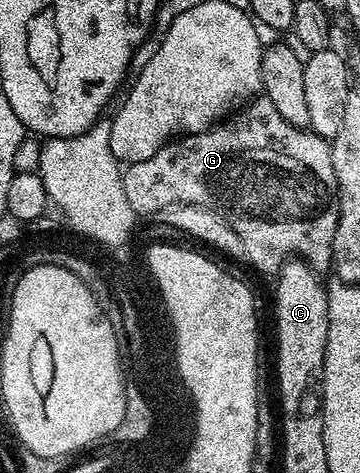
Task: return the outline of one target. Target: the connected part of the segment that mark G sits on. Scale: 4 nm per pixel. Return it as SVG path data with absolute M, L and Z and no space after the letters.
M260 95L253 101L247 102L242 109L231 114L230 117L222 120L210 129L203 130L202 133L188 133L178 139L172 139L149 159L141 159L141 163L133 163L123 169L123 186L125 187L125 199L129 199L129 207L133 207L136 215L154 215L163 208L171 205L197 205L201 208L209 209L218 214L227 222L229 227L237 233L237 238L244 244L244 255L248 262L255 269L260 269L263 273L278 274L279 268L292 259L302 259L315 270L323 275L331 269L331 256L333 255L333 235L337 231L337 219L339 218L339 192L337 191L337 179L333 175L333 155L331 147L323 138L307 129L298 129L293 123L289 123L281 117L277 107L269 103L266 95Z

